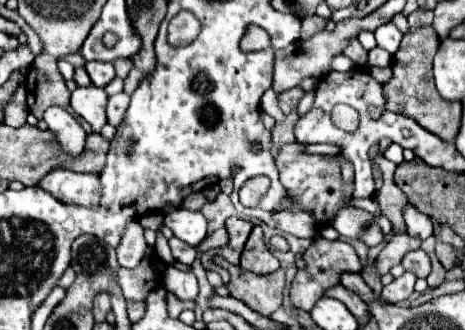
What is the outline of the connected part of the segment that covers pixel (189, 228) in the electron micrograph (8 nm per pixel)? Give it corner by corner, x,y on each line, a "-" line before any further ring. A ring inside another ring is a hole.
173,209
165,215
163,225
173,231
173,235
193,247
197,247
207,235
207,221
199,211

